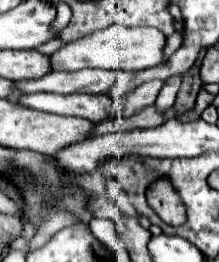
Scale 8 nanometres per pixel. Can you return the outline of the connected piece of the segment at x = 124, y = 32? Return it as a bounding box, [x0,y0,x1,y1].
[51,25,167,71]

